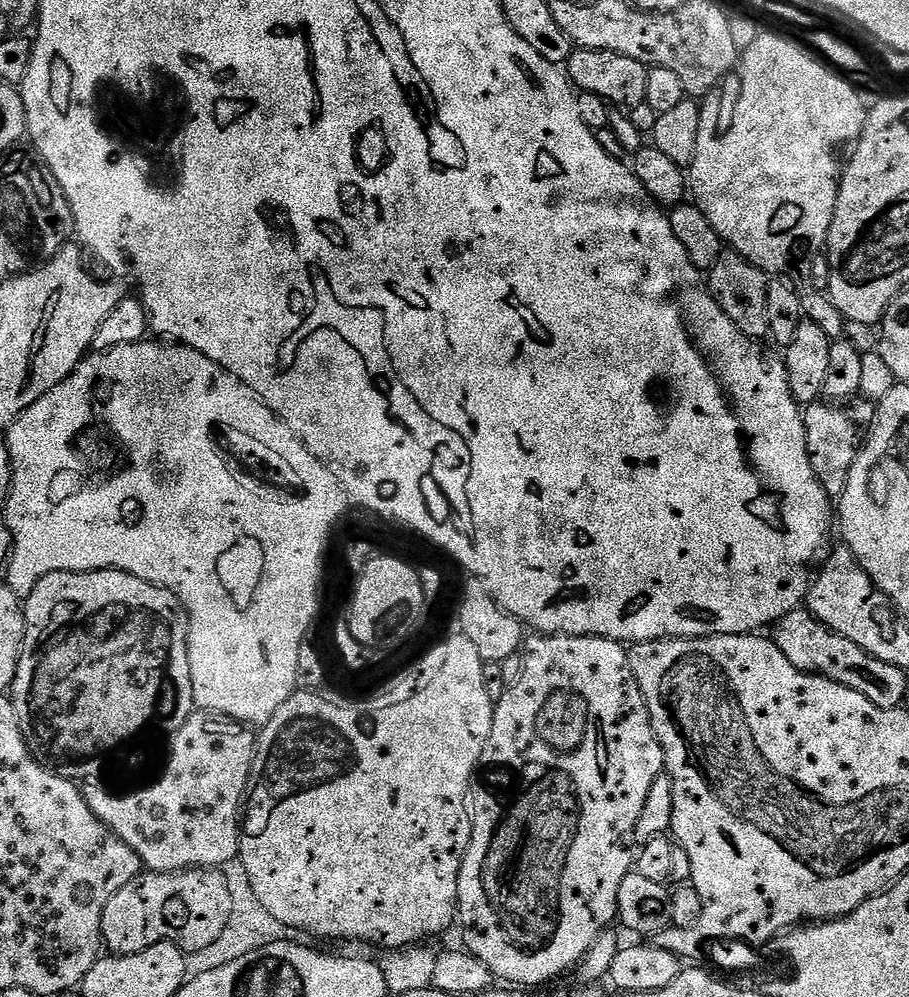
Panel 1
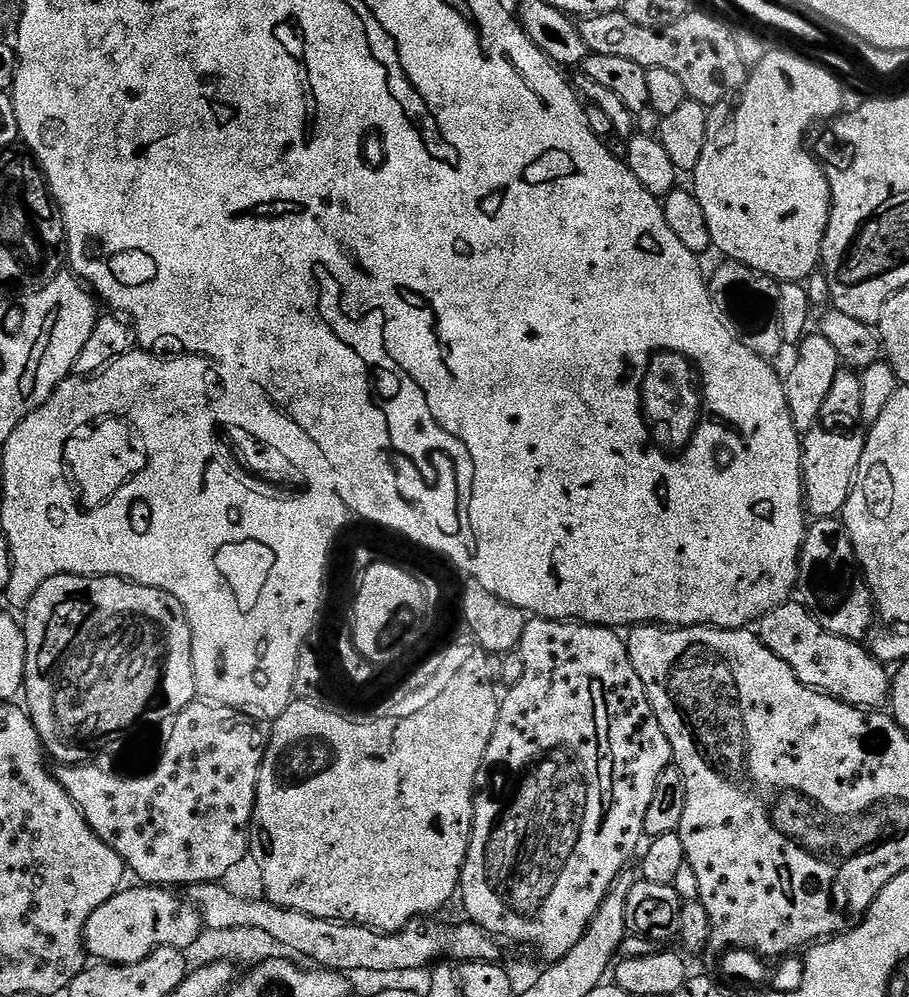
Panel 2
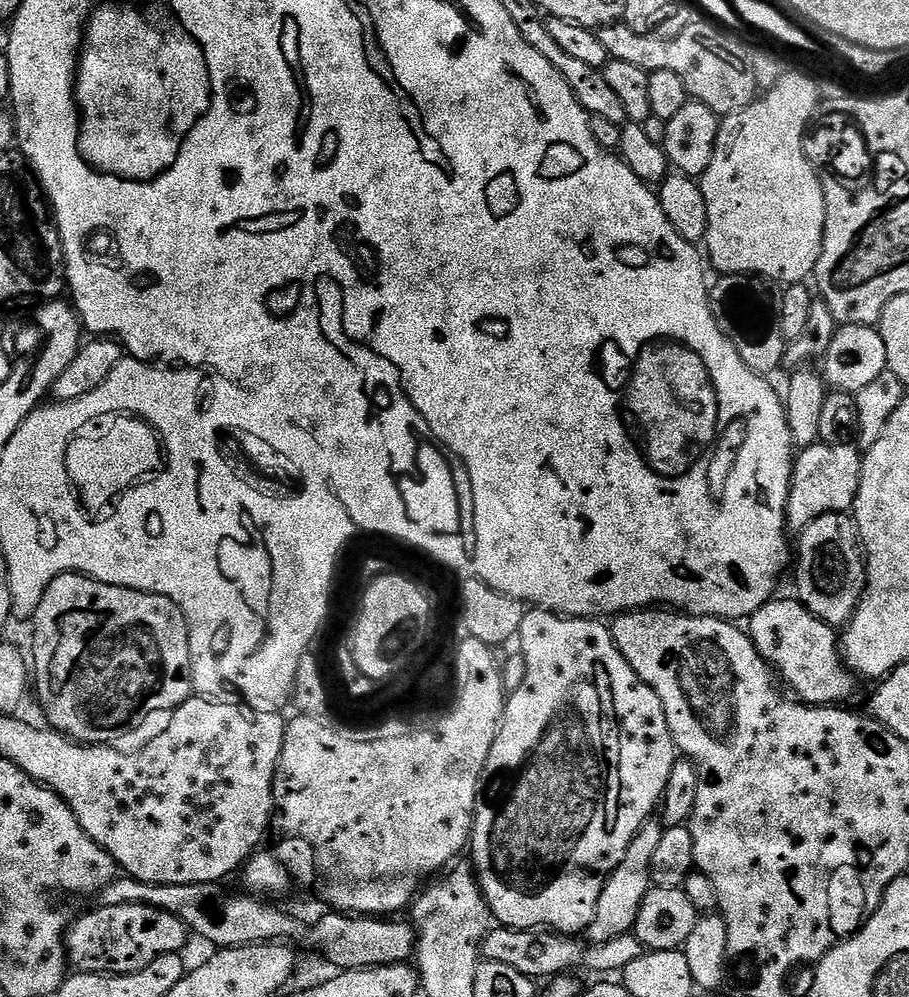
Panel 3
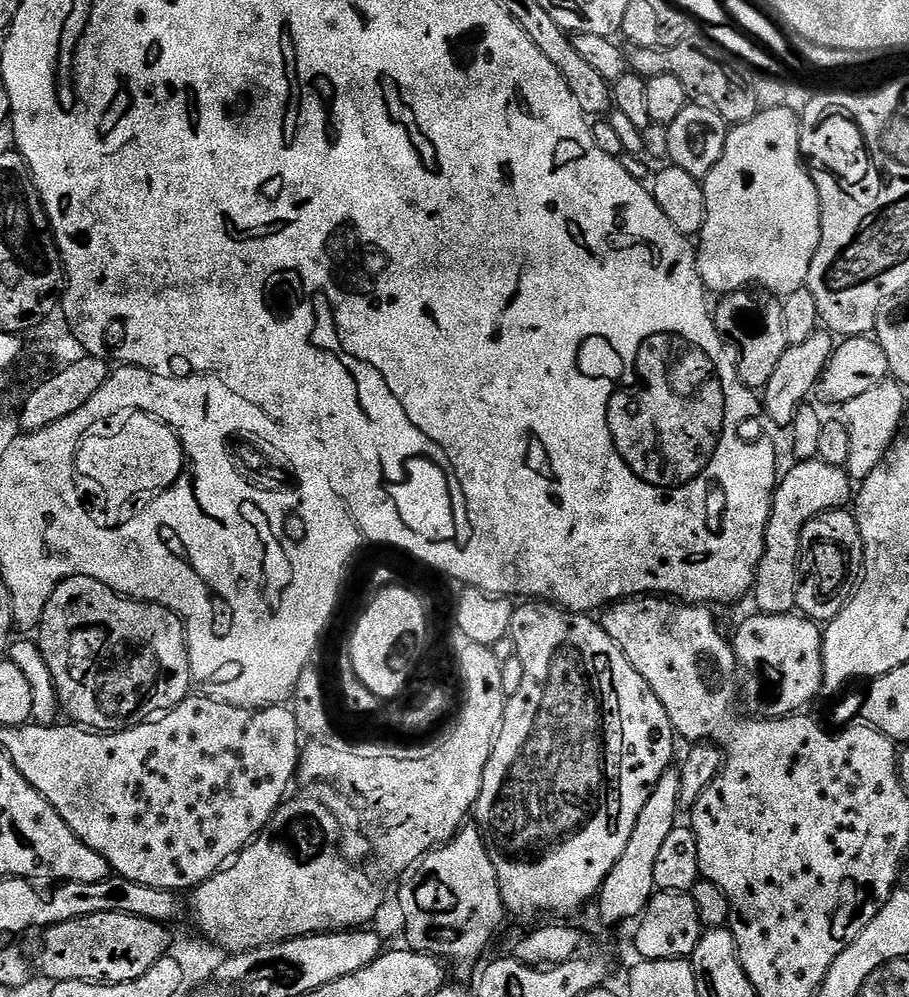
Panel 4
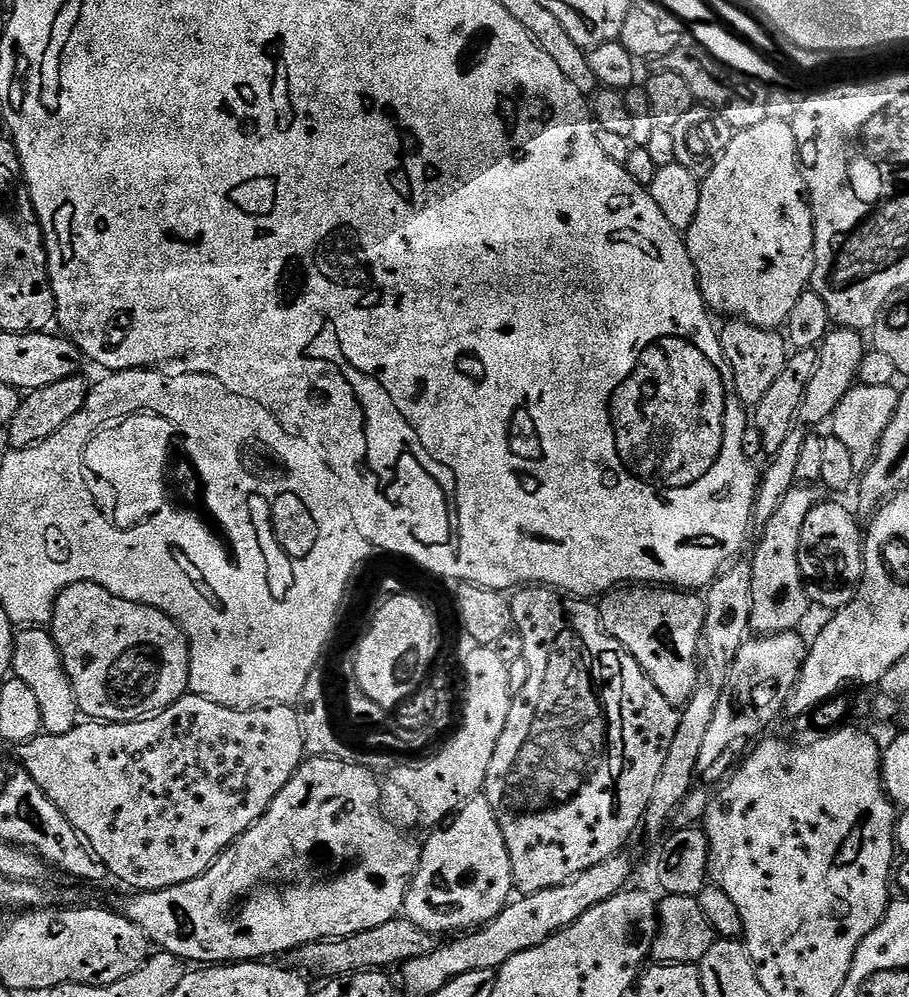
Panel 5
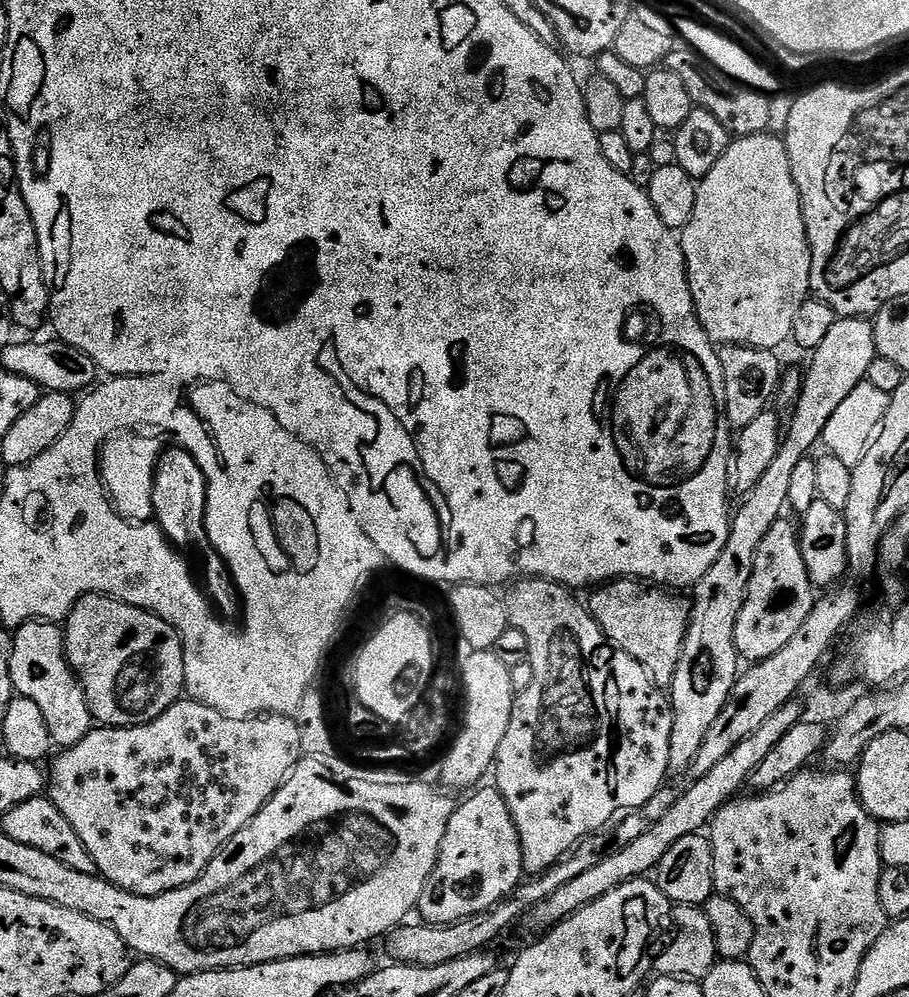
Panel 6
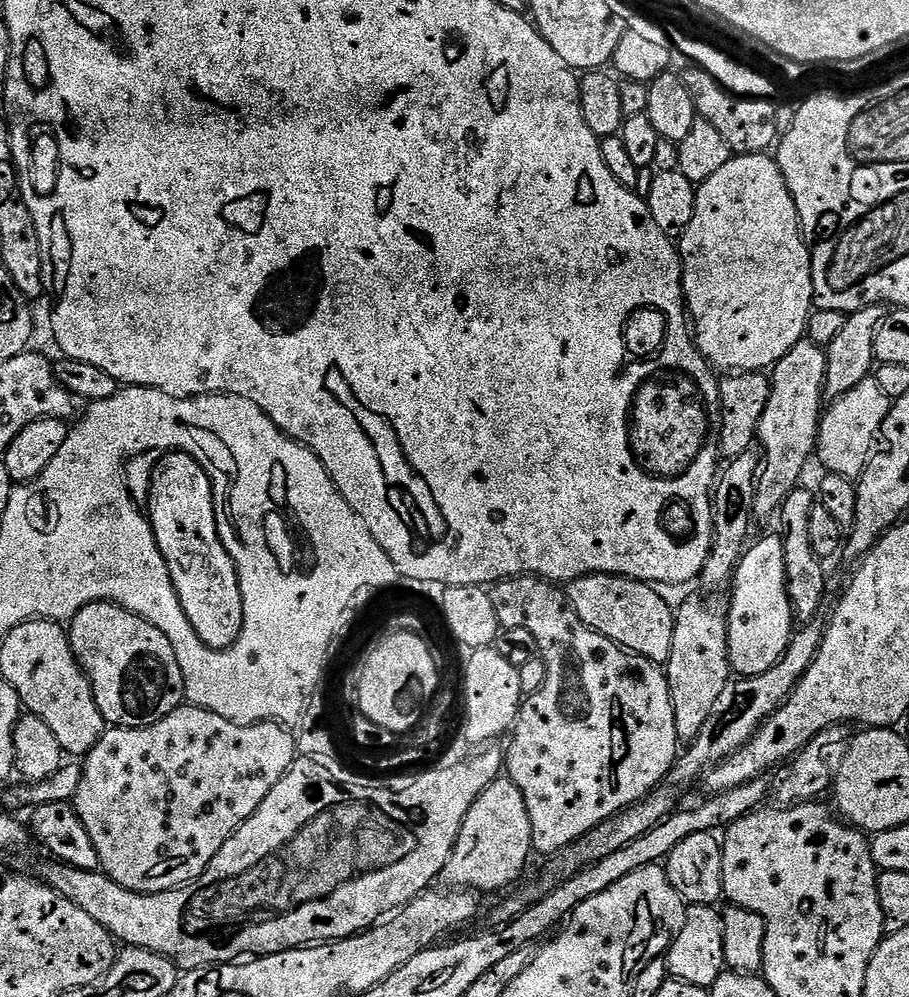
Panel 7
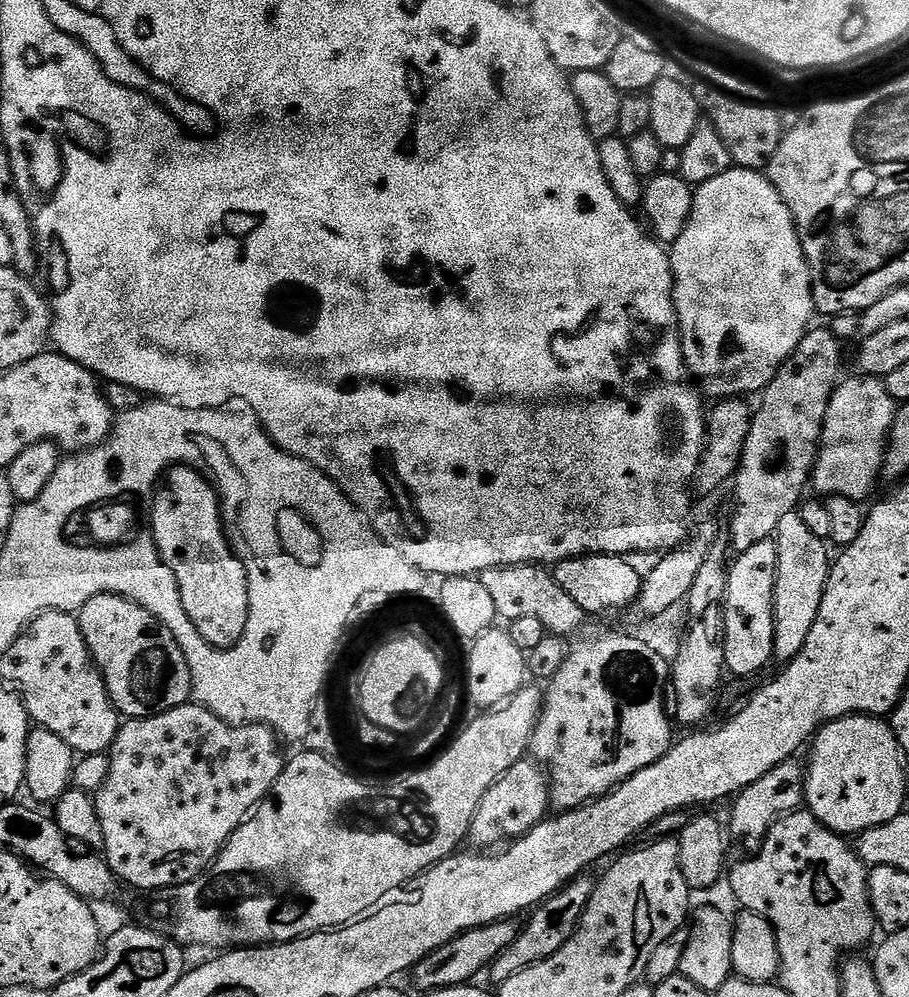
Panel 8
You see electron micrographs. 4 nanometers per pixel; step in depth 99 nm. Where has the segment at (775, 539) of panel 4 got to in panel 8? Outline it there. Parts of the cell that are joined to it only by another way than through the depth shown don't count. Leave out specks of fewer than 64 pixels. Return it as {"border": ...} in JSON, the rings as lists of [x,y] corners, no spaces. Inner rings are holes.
{"border":[[[775,539],[758,542],[758,546],[750,546],[750,550],[739,553],[731,561],[724,599],[724,666],[731,675],[733,672],[736,676],[752,676],[773,659],[777,566]]]}

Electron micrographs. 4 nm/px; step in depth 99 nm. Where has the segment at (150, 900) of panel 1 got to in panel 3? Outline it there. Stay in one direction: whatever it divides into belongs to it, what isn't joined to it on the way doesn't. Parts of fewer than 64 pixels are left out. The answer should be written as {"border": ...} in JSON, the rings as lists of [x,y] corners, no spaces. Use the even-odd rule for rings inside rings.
{"border":[[[127,904],[126,906],[110,906],[109,908],[101,908],[99,906],[93,907],[93,912],[88,912],[80,921],[73,923],[69,927],[66,933],[66,947],[68,949],[68,959],[70,961],[71,967],[73,969],[79,970],[81,972],[98,972],[101,974],[111,974],[114,976],[125,976],[131,972],[137,972],[138,970],[146,970],[146,966],[150,966],[150,962],[154,962],[154,958],[158,958],[162,954],[167,952],[179,952],[181,953],[184,944],[187,943],[190,937],[190,933],[181,920],[174,914],[169,912],[164,912],[160,908],[151,908],[145,904]]]}

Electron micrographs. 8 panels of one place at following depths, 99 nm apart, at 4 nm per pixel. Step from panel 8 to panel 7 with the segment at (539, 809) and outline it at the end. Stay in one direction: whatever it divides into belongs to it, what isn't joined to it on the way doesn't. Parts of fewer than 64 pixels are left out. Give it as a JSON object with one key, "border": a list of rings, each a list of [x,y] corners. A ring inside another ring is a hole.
{"border":[[[498,778],[470,806],[466,818],[462,822],[462,830],[458,834],[458,842],[450,854],[450,862],[446,862],[442,876],[448,879],[449,885],[460,890],[475,890],[484,894],[492,892],[495,888],[504,888],[512,884],[524,872],[528,864],[528,855],[533,855],[532,831],[530,830],[530,814],[526,810],[526,798],[522,798],[522,790],[514,786],[514,782],[507,778]]]}

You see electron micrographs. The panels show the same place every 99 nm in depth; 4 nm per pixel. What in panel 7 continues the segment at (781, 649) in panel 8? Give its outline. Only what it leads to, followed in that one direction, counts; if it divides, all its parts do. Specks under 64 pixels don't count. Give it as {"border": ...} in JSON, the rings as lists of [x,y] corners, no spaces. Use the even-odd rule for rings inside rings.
{"border":[[[798,486],[788,495],[782,507],[779,509],[780,524],[784,537],[784,549],[786,550],[786,578],[788,579],[788,593],[792,603],[792,611],[795,619],[807,622],[817,619],[816,611],[824,600],[824,568],[821,557],[817,556],[814,546],[810,542],[810,514],[814,507],[814,496]]]}

